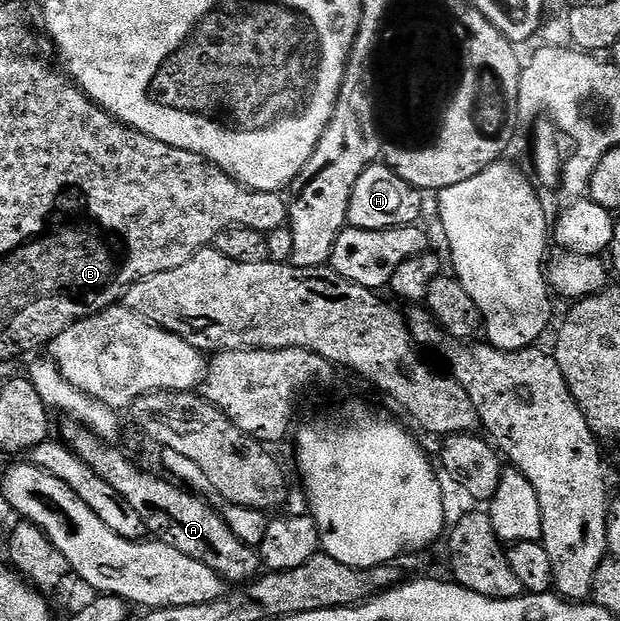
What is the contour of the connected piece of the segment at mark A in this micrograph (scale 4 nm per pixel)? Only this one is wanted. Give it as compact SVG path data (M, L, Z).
M65 422L61 428L60 439L76 454L79 459L91 466L111 490L119 490L123 498L135 514L145 523L145 531L150 537L162 540L167 546L175 546L187 558L195 558L195 562L203 562L203 566L211 566L221 575L222 580L241 586L252 581L258 575L262 567L258 549L248 548L235 534L231 534L231 526L225 524L225 520L216 507L204 504L197 496L136 468L117 446L110 446L84 424Z

